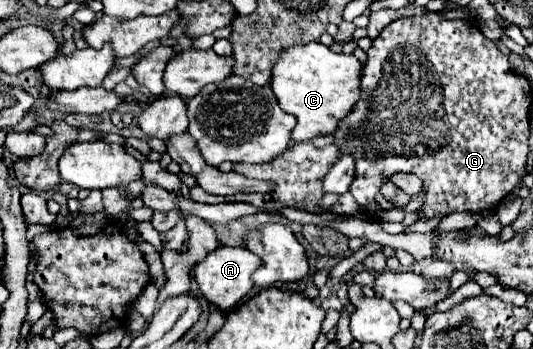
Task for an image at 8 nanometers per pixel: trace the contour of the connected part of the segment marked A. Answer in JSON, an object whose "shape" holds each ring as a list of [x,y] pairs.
{"shape":[[[218,246],[212,254],[208,254],[196,268],[194,268],[194,280],[198,282],[200,294],[216,304],[216,308],[228,312],[234,310],[242,298],[252,290],[252,274],[262,266],[262,260],[250,252],[248,248],[234,248],[234,246]]]}

